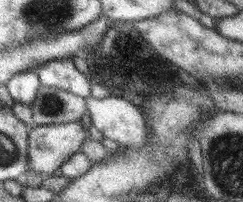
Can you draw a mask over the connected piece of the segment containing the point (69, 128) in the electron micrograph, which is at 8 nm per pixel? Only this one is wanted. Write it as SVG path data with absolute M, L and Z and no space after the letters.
M79 122L34 125L30 134L30 168L44 177L55 174L78 152L89 138L89 132Z

